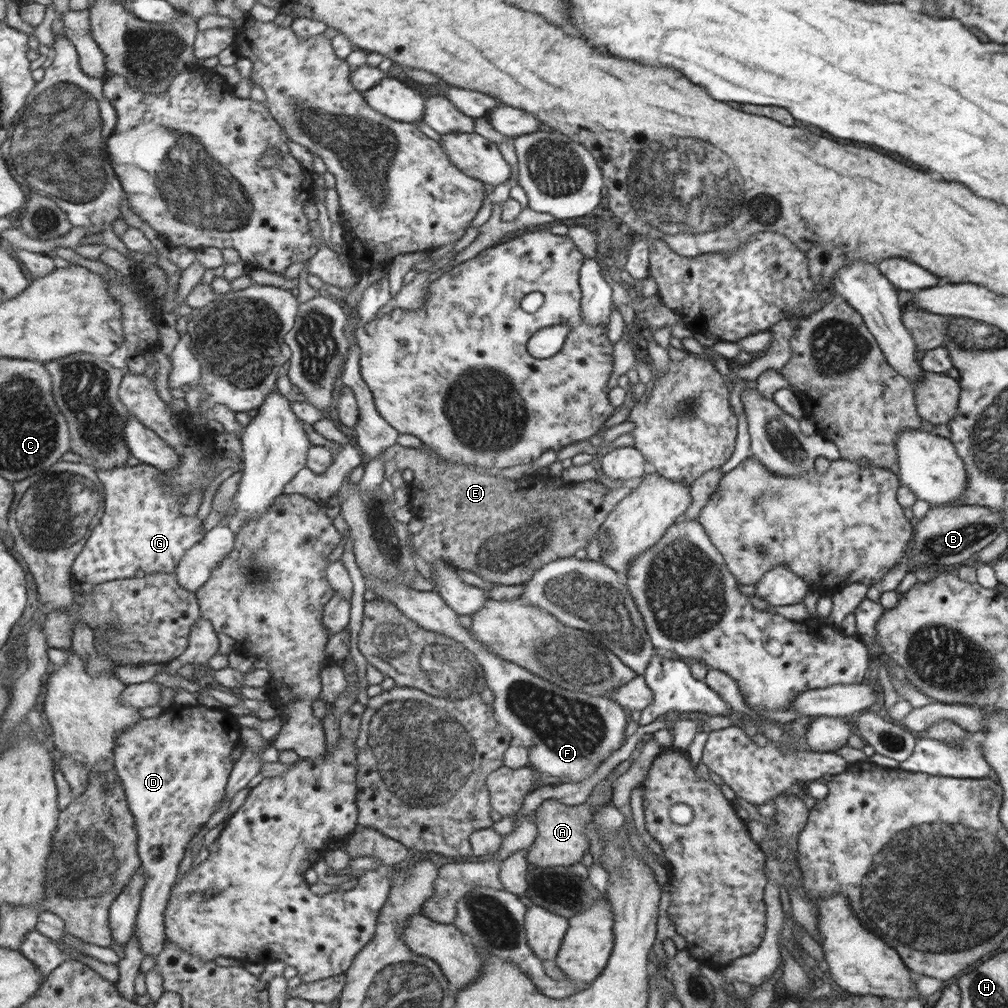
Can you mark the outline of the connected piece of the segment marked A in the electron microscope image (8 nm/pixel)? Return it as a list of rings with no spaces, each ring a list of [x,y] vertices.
[[[544,800],[534,810],[536,835],[534,842],[528,847],[527,862],[535,867],[571,866],[581,862],[589,845],[584,835],[587,822],[592,820],[590,805],[583,801],[578,805],[565,805],[559,800]]]

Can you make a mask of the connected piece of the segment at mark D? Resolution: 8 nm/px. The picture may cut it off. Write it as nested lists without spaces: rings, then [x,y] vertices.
[[[173,704],[156,718],[143,720],[119,735],[114,770],[125,787],[131,812],[137,820],[139,855],[147,877],[136,927],[146,955],[157,957],[166,946],[166,910],[173,882],[179,874],[179,864],[185,859],[187,846],[193,840],[193,836],[205,826],[205,822],[209,822],[211,814],[218,810],[234,772],[231,756],[235,746],[241,744],[241,727],[235,720],[225,720],[223,716],[232,714],[227,714],[225,708],[209,710],[204,705],[189,707]]]

